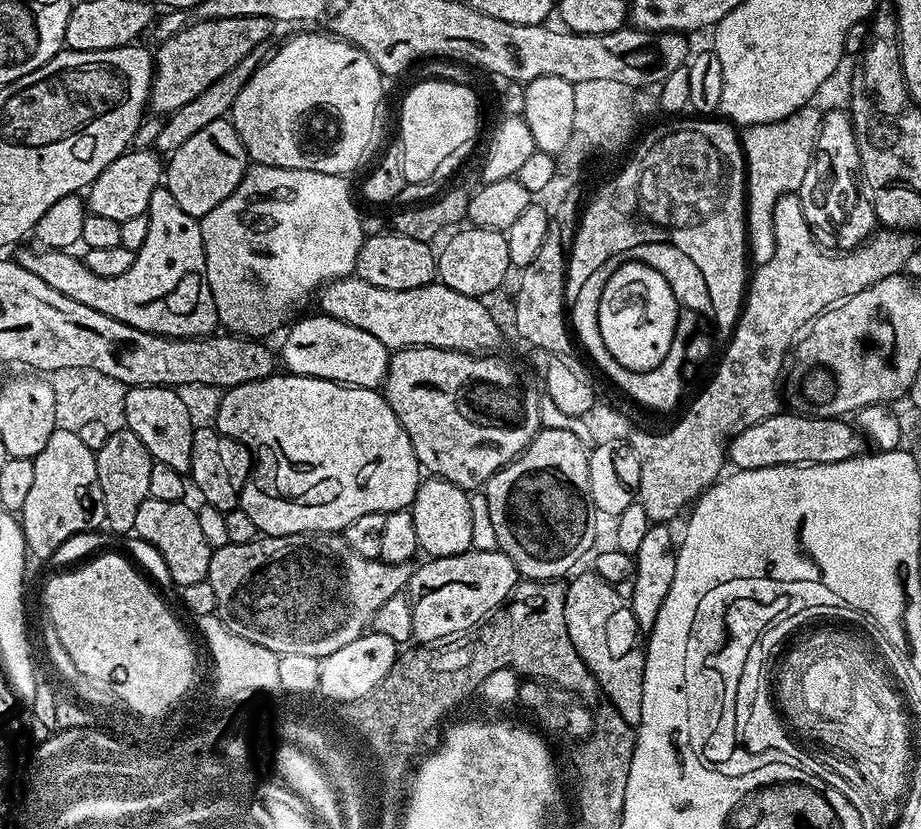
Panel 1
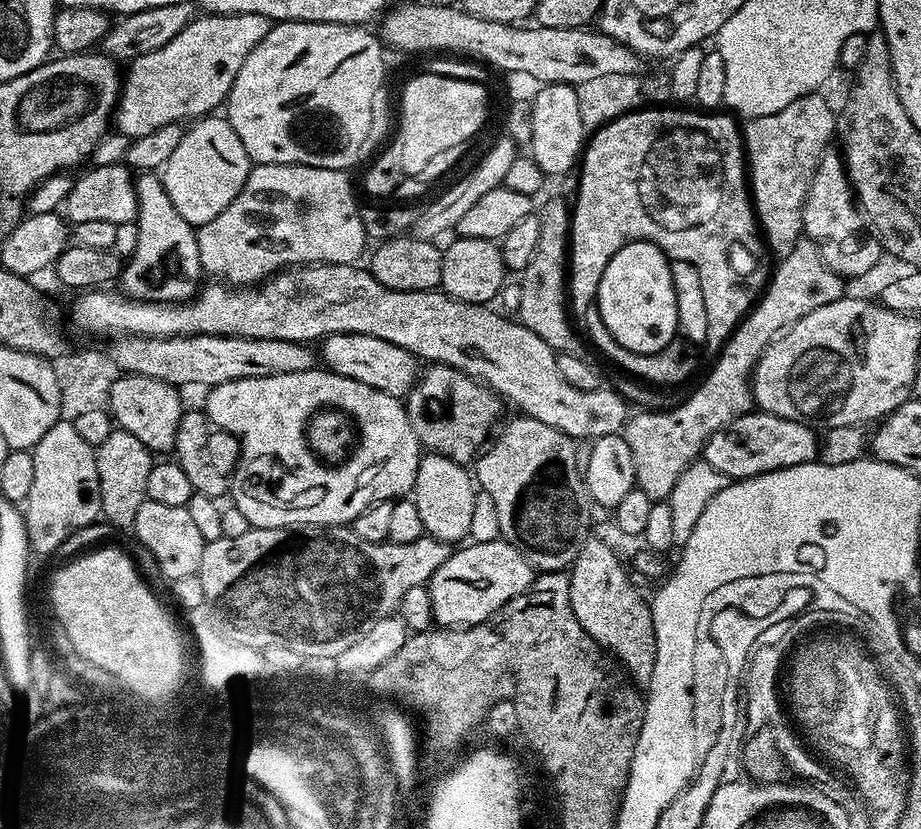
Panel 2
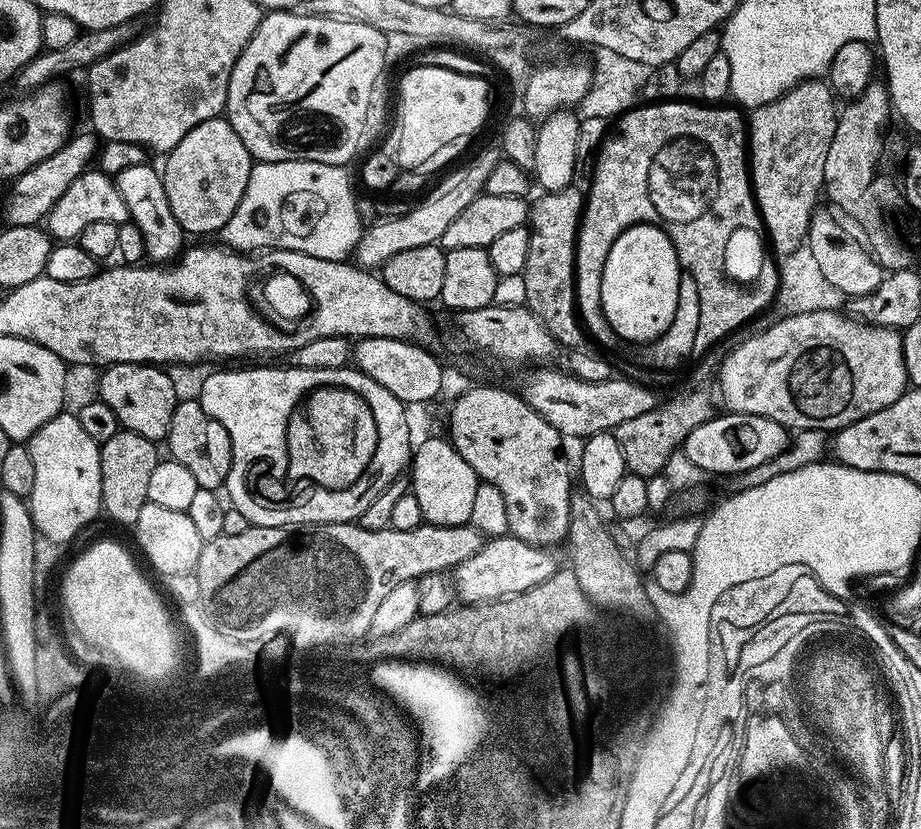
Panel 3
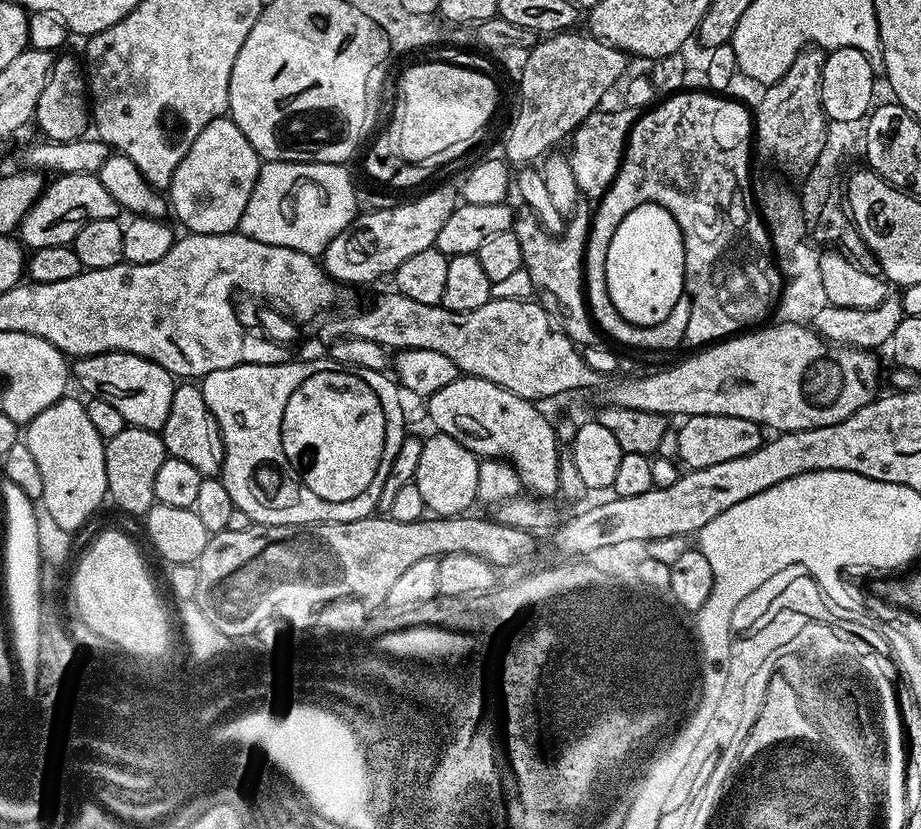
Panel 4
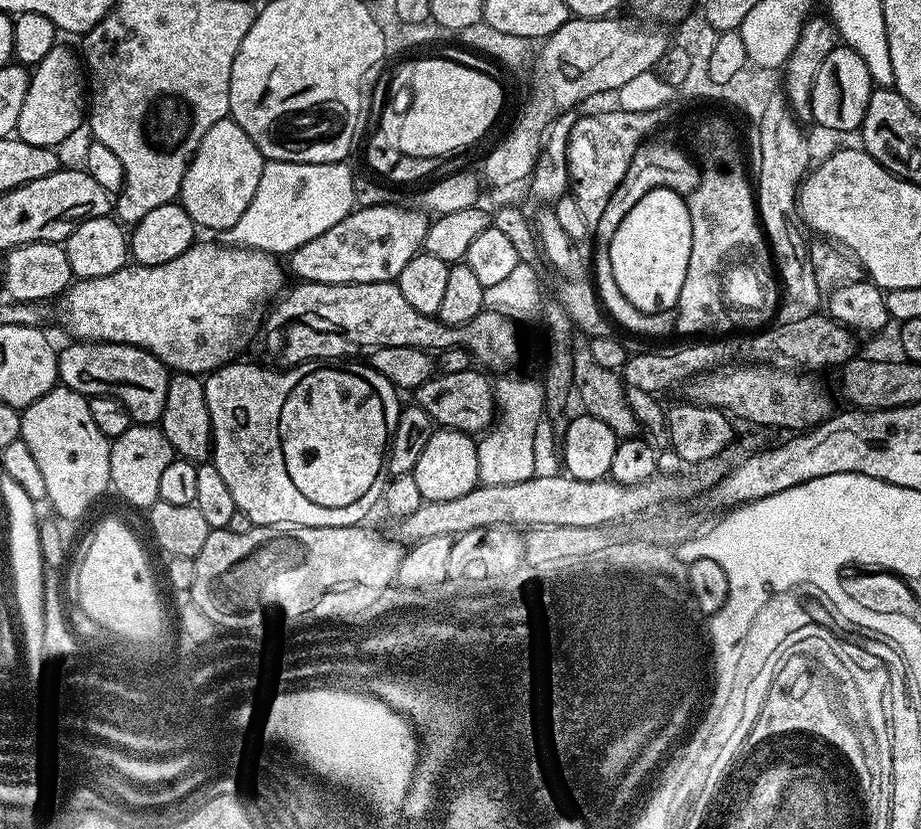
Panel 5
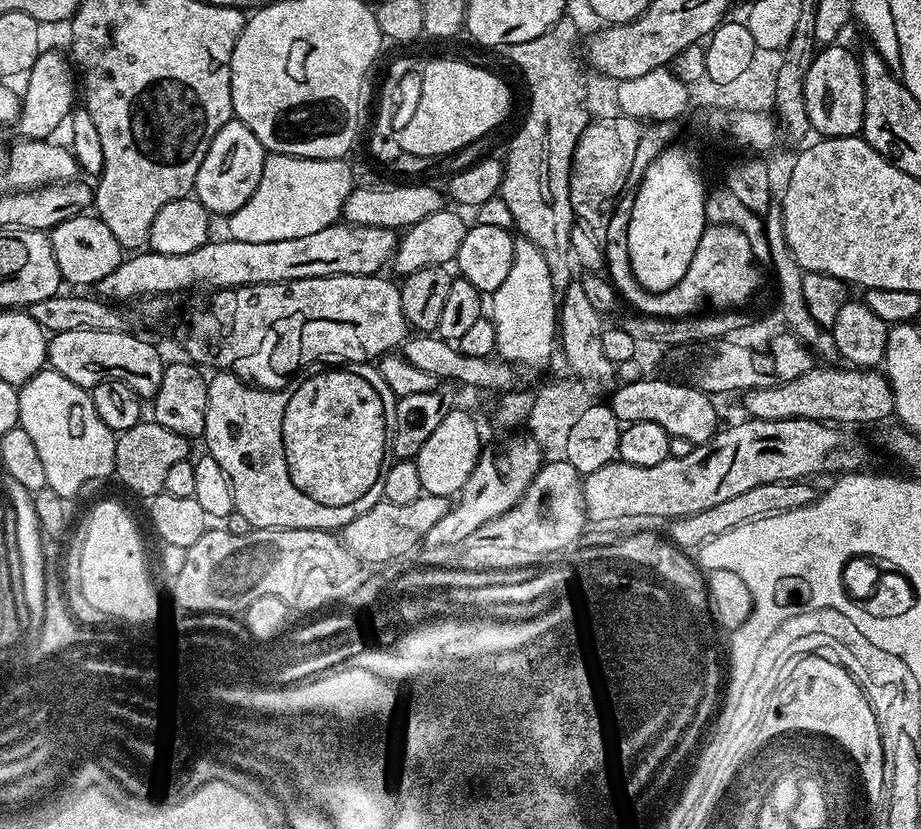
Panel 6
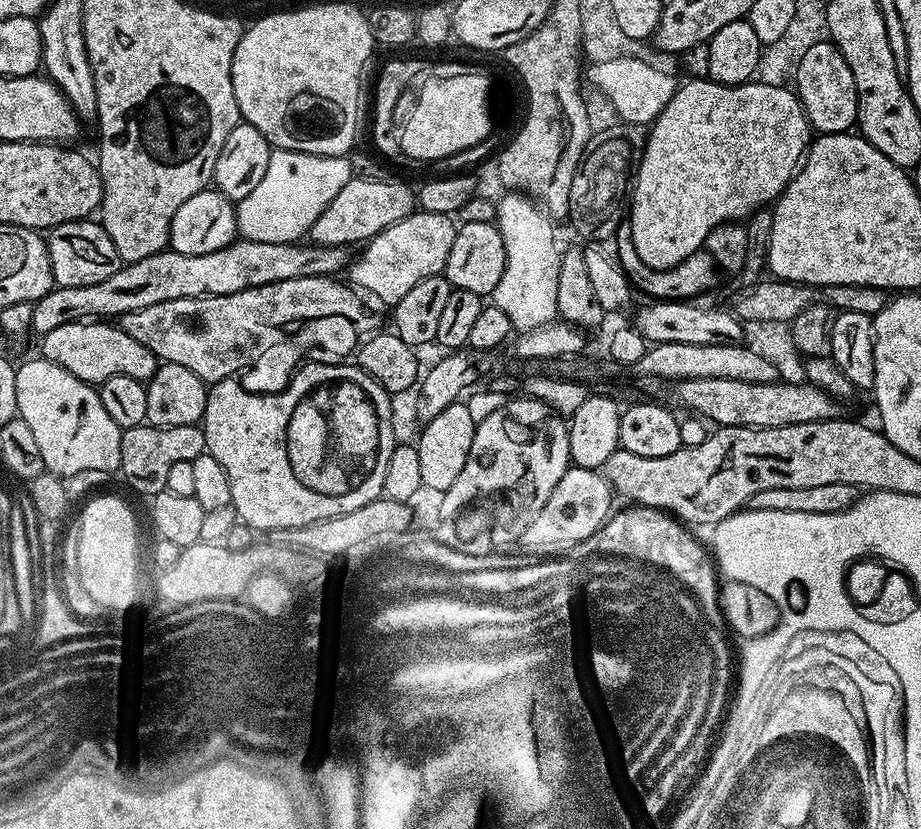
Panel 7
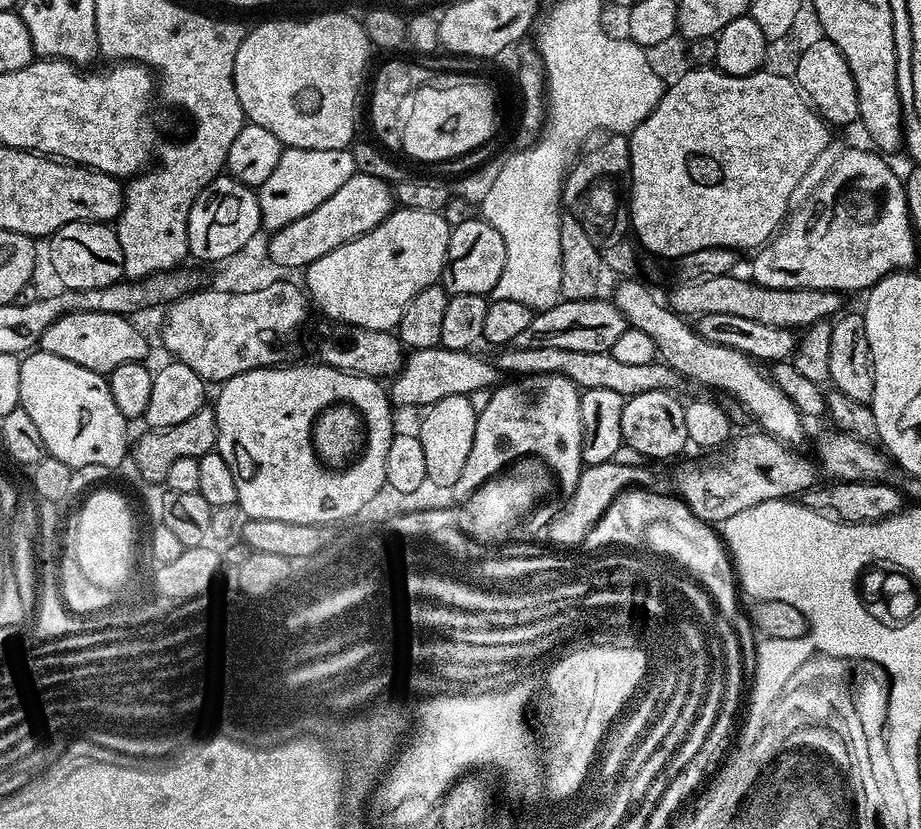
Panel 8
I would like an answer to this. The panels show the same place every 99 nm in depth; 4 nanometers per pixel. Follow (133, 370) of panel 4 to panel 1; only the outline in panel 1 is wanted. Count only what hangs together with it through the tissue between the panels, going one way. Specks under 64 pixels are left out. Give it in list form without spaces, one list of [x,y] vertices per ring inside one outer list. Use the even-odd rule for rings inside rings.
[[[141,384],[127,389],[124,414],[127,431],[138,434],[142,446],[157,464],[171,466],[172,469],[187,473],[192,466],[192,434],[194,423],[188,413],[188,404],[172,386]]]

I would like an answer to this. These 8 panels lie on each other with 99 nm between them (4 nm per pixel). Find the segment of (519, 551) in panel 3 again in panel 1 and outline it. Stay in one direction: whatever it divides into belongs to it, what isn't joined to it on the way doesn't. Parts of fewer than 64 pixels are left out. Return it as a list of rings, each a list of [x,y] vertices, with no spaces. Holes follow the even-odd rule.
[[[469,550],[453,556],[437,556],[427,562],[413,571],[406,589],[412,640],[417,645],[433,645],[475,629],[507,600],[518,583],[516,563],[499,550]]]

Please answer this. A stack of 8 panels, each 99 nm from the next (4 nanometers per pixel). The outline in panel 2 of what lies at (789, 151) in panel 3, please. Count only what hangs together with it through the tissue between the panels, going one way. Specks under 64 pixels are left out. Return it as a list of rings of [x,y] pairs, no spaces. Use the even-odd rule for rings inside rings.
[[[813,94],[811,96],[803,96],[798,98],[794,102],[790,102],[790,106],[784,107],[782,110],[778,110],[778,114],[766,114],[765,116],[754,116],[748,119],[745,119],[742,124],[742,143],[744,145],[744,151],[746,153],[746,172],[750,178],[750,188],[752,184],[752,200],[756,203],[756,216],[760,219],[760,228],[764,231],[764,236],[768,239],[768,248],[767,251],[773,252],[776,255],[776,258],[783,258],[786,254],[790,254],[790,250],[794,250],[794,246],[797,242],[802,239],[802,233],[804,230],[804,219],[802,218],[802,210],[804,209],[804,203],[808,197],[808,187],[812,181],[812,175],[814,170],[818,166],[818,162],[822,158],[822,154],[826,151],[829,151],[831,142],[833,143],[834,137],[838,132],[838,116],[832,108],[827,104],[826,101],[820,97],[820,94]]]

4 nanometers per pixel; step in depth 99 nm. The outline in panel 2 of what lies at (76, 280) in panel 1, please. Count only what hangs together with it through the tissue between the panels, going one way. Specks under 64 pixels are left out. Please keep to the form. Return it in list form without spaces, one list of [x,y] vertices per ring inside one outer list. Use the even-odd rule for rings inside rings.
[[[140,174],[135,182],[138,210],[134,222],[138,226],[138,246],[122,268],[123,295],[149,304],[185,303],[196,295],[202,284],[196,228],[178,214],[159,175]]]

